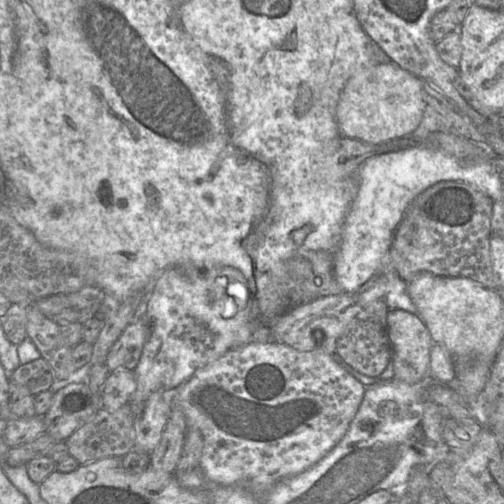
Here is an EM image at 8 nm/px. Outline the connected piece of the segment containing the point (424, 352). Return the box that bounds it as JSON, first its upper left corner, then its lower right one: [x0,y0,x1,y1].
[387,309,434,384]

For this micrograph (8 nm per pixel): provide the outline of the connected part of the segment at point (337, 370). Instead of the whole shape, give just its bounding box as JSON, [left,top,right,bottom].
[175,341,366,496]

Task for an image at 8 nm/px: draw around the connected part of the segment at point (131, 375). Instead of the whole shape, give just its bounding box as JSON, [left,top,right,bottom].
[102,368,137,411]

